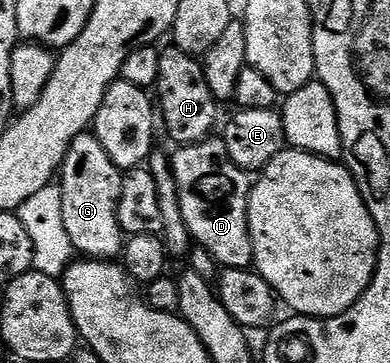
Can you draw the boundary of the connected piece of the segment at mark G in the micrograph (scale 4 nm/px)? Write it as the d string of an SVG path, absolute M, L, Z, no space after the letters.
M88 131L73 139L63 160L63 168L58 174L57 184L61 193L62 218L76 254L97 261L109 261L122 254L125 234L119 225L119 200L123 190L123 178L124 174L113 163L113 159L105 155L105 147L101 147L94 132Z

